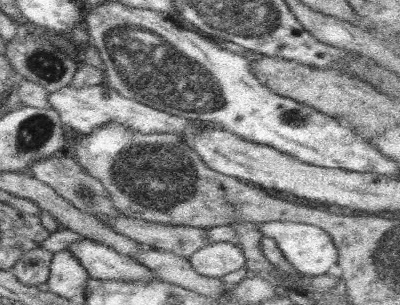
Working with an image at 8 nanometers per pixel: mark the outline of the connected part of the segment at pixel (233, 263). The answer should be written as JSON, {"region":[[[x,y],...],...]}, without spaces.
{"region":[[[231,242],[208,243],[187,261],[197,273],[212,278],[221,278],[246,266],[237,243]]]}

